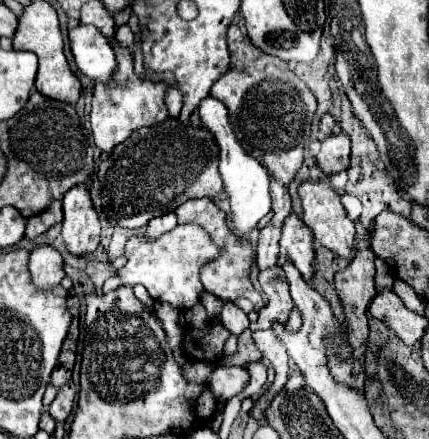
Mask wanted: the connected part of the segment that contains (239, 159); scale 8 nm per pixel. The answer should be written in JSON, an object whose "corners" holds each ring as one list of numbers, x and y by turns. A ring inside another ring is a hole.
{"corners":[[208,96,198,106,198,112,200,112,200,122,206,124,206,128,210,128,210,132,214,134,214,138,218,140,218,146,220,146,220,176,222,176,222,182,224,182,226,196,230,200,228,226,236,236,246,238,256,228,258,220,270,212,268,172,250,152,246,152,242,148,242,144,238,142,238,138,236,138,236,134,230,126,226,106,220,100,214,100,212,96]]}

